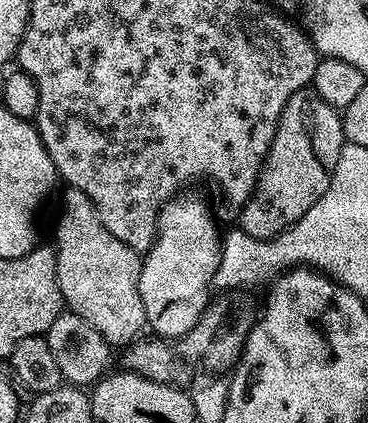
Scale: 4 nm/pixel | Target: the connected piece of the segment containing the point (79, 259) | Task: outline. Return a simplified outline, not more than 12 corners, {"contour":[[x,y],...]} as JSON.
{"contour":[[62,188],[57,278],[68,312],[125,347],[146,328],[142,254]]}

